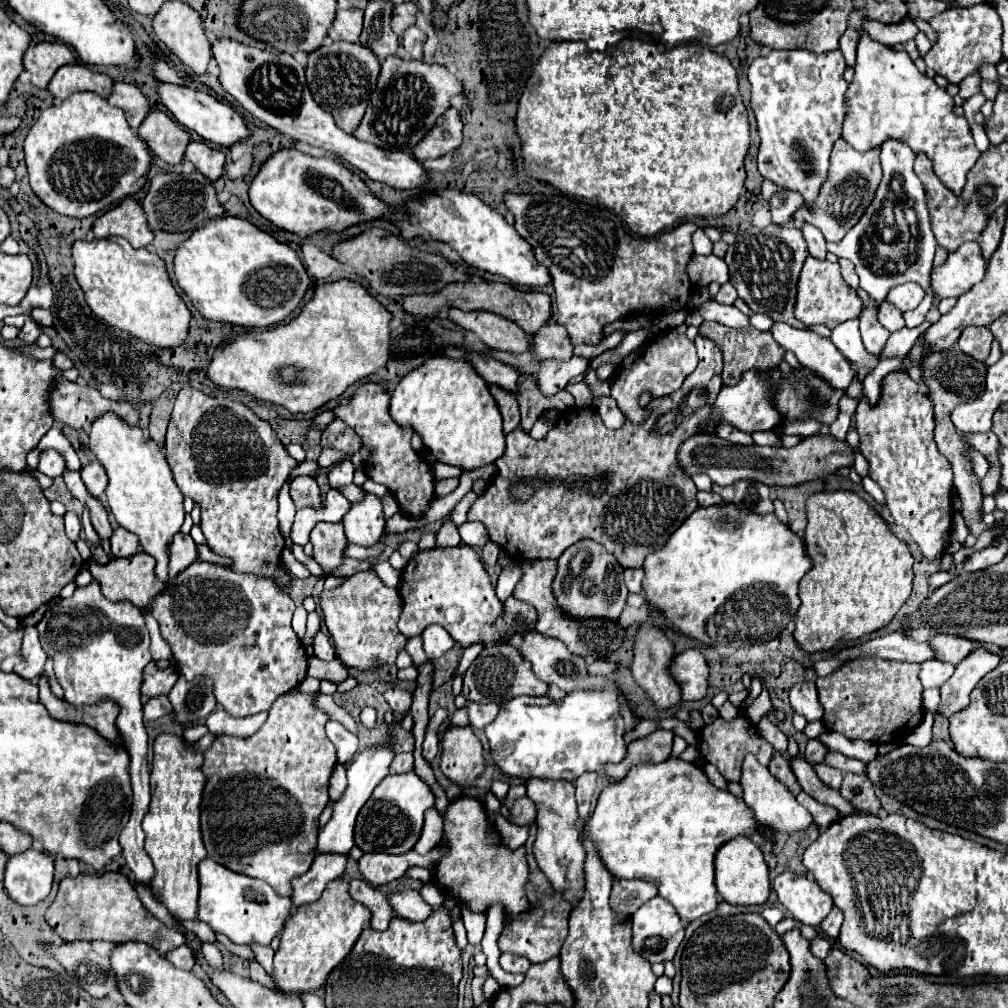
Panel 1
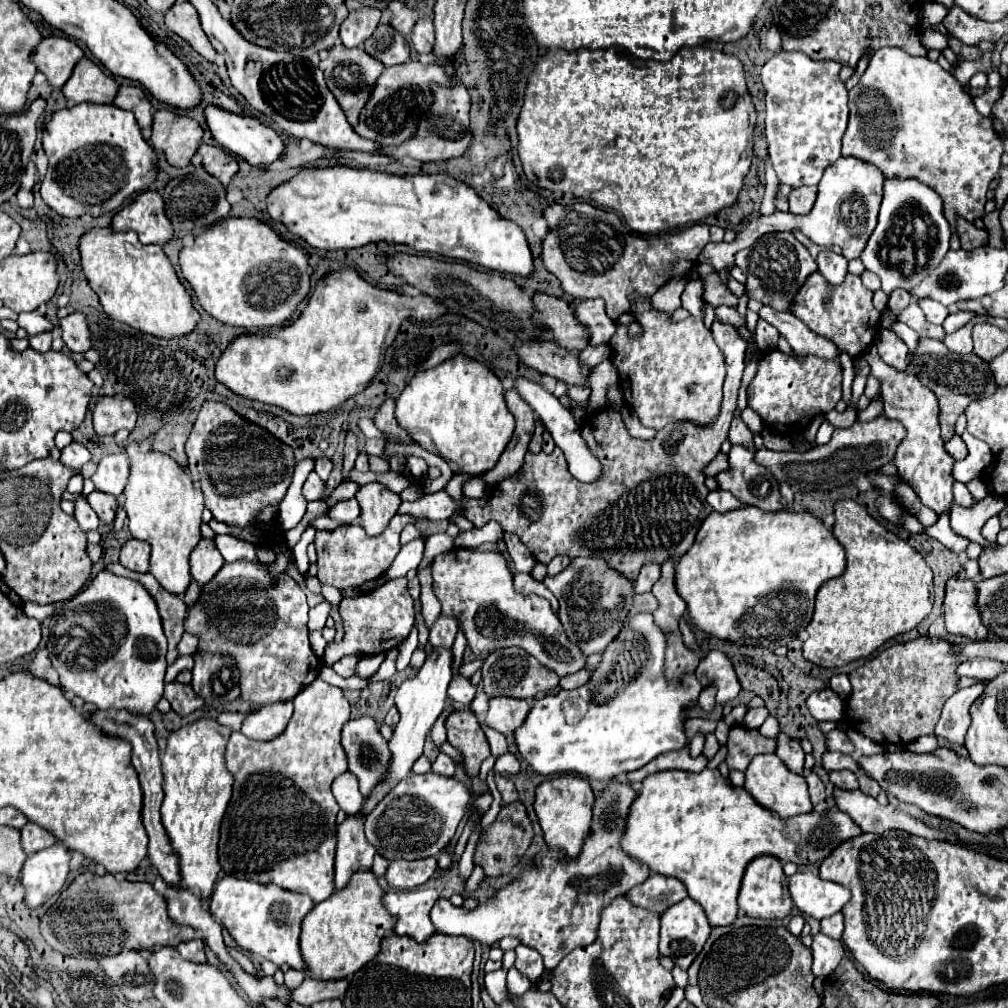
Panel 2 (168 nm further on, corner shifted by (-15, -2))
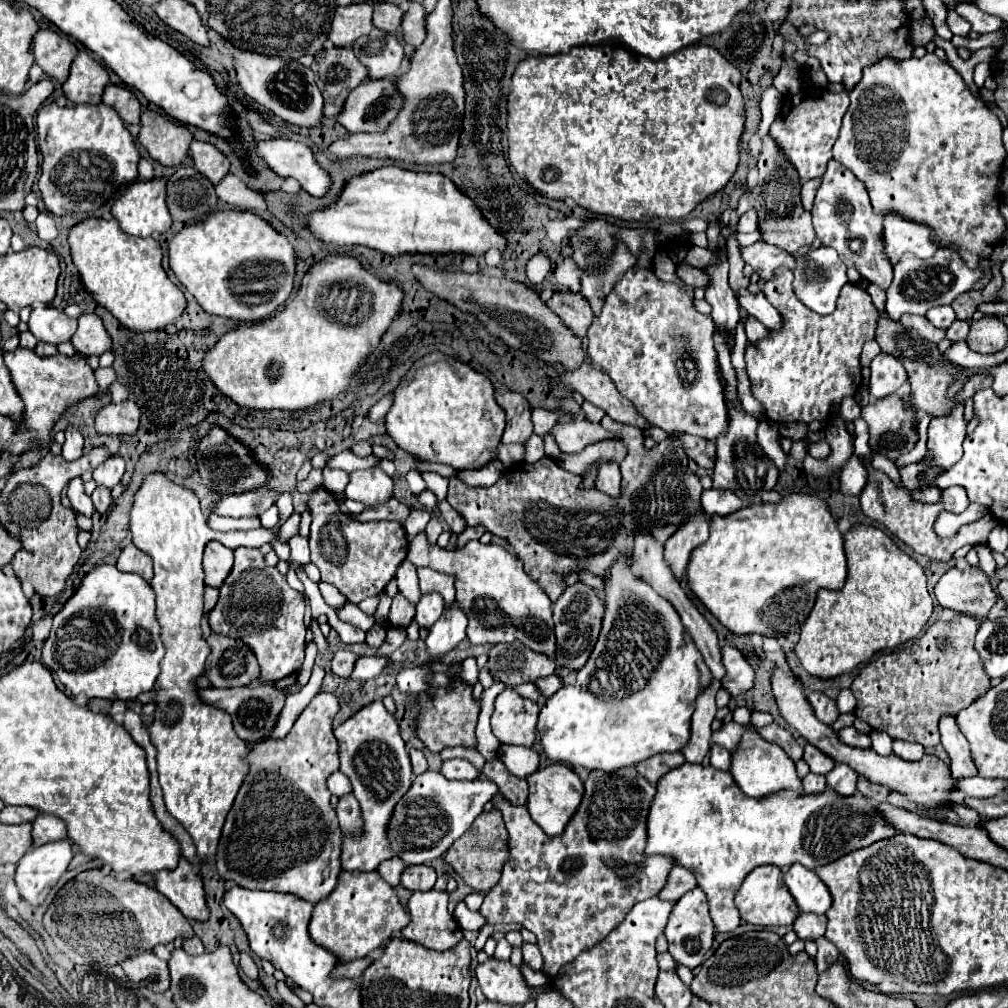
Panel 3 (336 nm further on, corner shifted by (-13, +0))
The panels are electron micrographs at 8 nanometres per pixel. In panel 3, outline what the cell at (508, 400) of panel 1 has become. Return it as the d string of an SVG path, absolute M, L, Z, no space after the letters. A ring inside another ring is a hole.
M507 392L503 396L497 396L497 404L507 414L507 426L505 426L501 442L503 444L527 442L529 436L533 434L529 402L521 394L517 394L517 392Z

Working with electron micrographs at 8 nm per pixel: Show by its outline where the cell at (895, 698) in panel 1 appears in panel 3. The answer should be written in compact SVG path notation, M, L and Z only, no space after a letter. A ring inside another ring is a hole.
M955 614L947 622L933 624L913 646L881 654L869 662L851 684L857 700L855 716L869 722L873 730L887 732L891 738L919 742L925 748L937 746L941 716L955 716L991 688L991 678L973 648L977 630L979 622L973 616Z

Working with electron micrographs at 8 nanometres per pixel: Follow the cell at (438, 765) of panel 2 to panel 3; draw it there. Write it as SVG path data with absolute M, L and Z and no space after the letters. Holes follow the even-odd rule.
M459 758L443 762L441 772L449 780L475 780L475 778L479 778L479 772L473 768L473 764L467 760L459 760Z

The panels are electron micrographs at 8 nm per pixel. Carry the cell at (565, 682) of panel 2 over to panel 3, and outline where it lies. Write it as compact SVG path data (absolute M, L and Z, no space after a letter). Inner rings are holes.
M551 674L551 676L547 676L547 678L535 680L535 686L537 686L537 690L539 690L545 698L549 698L549 696L553 696L553 694L561 688L561 680L559 680L555 674Z

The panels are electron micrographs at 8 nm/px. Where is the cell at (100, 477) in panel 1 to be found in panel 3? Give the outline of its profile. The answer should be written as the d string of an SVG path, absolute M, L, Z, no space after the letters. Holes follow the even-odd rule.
M111 456L109 460L105 460L101 466L95 468L93 472L93 480L101 486L107 486L107 488L113 488L115 484L121 482L121 476L125 472L125 462L123 458L119 456Z

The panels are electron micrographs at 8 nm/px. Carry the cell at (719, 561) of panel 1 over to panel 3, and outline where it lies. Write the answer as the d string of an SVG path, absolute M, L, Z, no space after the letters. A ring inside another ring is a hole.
M789 494L785 498L781 498L779 502L765 502L765 504L753 504L747 508L741 508L729 516L713 516L711 518L711 536L705 544L701 544L699 548L693 550L691 554L691 562L687 566L687 576L689 576L689 586L691 590L699 596L699 600L709 608L709 612L713 616L719 618L719 622L723 626L727 626L731 632L735 634L763 634L763 636L787 636L793 632L799 632L801 624L805 622L805 618L809 616L813 604L815 604L815 596L821 588L827 590L841 590L847 578L847 564L845 564L845 554L843 554L843 534L837 528L837 520L833 518L827 502L823 498L819 498L817 494Z

